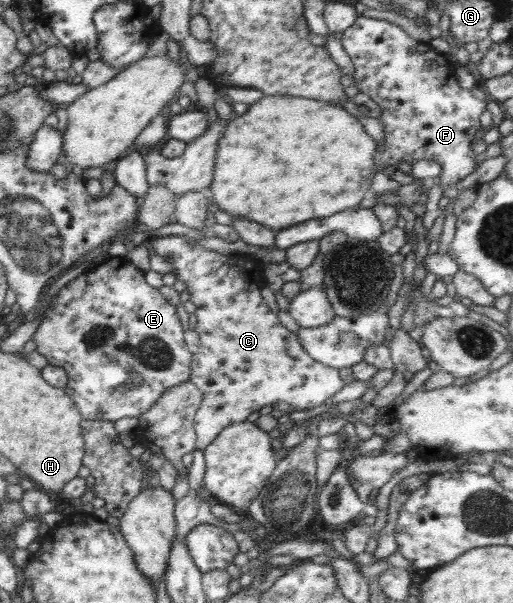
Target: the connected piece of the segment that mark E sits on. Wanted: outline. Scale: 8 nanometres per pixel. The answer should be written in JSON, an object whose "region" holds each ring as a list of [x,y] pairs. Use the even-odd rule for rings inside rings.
{"region":[[[109,256],[98,266],[79,274],[78,277],[62,287],[60,291],[51,298],[51,305],[45,310],[41,318],[42,322],[38,330],[36,330],[36,333],[33,334],[32,340],[36,342],[36,350],[42,354],[42,356],[45,356],[50,364],[63,368],[66,371],[68,380],[67,385],[65,386],[65,391],[76,403],[76,406],[84,420],[106,420],[108,422],[116,422],[116,420],[120,420],[120,418],[138,419],[141,414],[144,414],[149,408],[152,408],[152,405],[165,390],[189,381],[193,353],[188,350],[187,344],[184,342],[184,328],[182,328],[181,321],[178,319],[178,315],[176,314],[176,306],[170,304],[168,300],[161,295],[159,289],[148,285],[144,276],[145,272],[136,268],[133,264],[130,264],[125,257]],[[118,362],[124,362],[124,370],[126,374],[136,373],[141,382],[135,384],[133,388],[126,388],[124,384],[118,384],[118,386],[114,386],[114,388],[108,388],[108,386],[104,386],[102,382],[98,382],[96,370],[102,370],[102,368],[98,368],[98,366],[102,366],[102,364],[118,364]]]}

